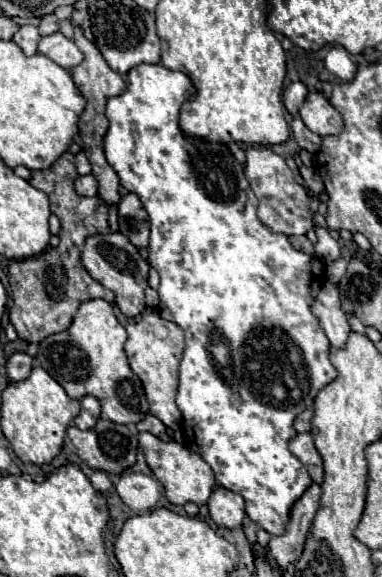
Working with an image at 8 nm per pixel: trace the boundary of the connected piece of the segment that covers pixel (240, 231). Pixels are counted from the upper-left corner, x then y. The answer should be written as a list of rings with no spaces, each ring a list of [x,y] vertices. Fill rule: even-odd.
[[[140,64],[126,74],[126,80],[128,80],[128,90],[120,96],[110,98],[108,106],[106,106],[106,118],[110,122],[110,128],[108,128],[108,134],[104,136],[104,152],[106,152],[108,164],[116,170],[116,174],[120,178],[120,184],[128,192],[138,194],[138,198],[142,200],[142,204],[148,212],[148,218],[150,218],[148,262],[160,274],[158,312],[164,320],[170,320],[170,322],[178,324],[184,330],[184,336],[186,336],[186,348],[184,348],[182,362],[180,362],[180,388],[178,388],[178,398],[176,398],[176,404],[178,404],[178,408],[182,412],[182,418],[184,418],[184,444],[188,448],[196,448],[196,452],[202,454],[202,458],[214,470],[216,482],[222,488],[238,492],[244,498],[246,514],[250,516],[250,520],[256,526],[260,526],[262,530],[266,530],[272,536],[284,534],[286,526],[290,522],[292,506],[304,494],[304,490],[312,484],[304,464],[296,456],[292,456],[292,452],[288,450],[290,438],[296,436],[296,430],[294,430],[292,422],[300,412],[304,412],[306,408],[312,408],[318,390],[324,388],[328,382],[332,382],[336,378],[336,368],[328,360],[330,342],[328,342],[324,330],[320,328],[318,318],[310,312],[310,306],[308,306],[308,302],[312,302],[316,298],[316,294],[320,290],[320,282],[324,282],[324,264],[314,256],[308,256],[304,252],[294,250],[284,234],[276,234],[270,228],[266,228],[256,216],[258,200],[252,192],[248,196],[248,200],[250,200],[248,208],[244,208],[246,190],[238,188],[238,168],[242,168],[242,164],[230,154],[226,144],[210,144],[210,174],[208,174],[208,142],[186,138],[179,126],[181,106],[186,100],[190,100],[194,96],[194,90],[196,90],[186,74],[168,70],[162,64]],[[238,376],[274,376],[274,380],[238,380]]]

